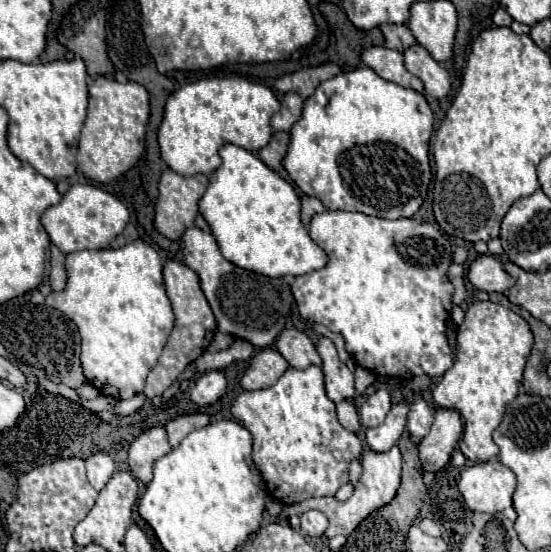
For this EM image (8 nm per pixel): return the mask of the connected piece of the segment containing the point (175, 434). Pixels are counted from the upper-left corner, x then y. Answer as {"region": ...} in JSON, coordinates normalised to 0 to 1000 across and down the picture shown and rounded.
{"region":[[[339,750],[339,754],[325,754],[310,764],[299,768],[299,779],[303,779],[303,790],[307,790],[307,804],[314,812],[325,808],[325,801],[350,779],[365,775],[365,772],[376,772],[379,768],[379,754],[376,750]]]}

